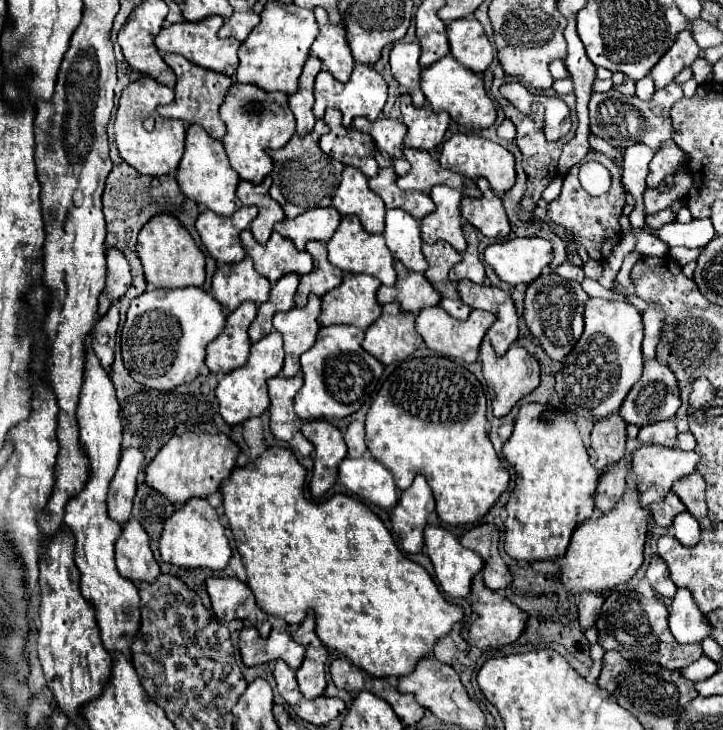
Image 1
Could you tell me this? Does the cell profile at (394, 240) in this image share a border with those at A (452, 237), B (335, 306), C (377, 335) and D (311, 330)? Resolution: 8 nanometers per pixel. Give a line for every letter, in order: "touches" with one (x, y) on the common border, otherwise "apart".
A: touches (420, 231)
B: apart
C: apart
D: apart

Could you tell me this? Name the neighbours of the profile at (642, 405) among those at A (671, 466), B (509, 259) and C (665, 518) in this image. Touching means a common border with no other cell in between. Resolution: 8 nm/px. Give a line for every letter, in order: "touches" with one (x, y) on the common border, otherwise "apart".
A: apart
B: apart
C: apart

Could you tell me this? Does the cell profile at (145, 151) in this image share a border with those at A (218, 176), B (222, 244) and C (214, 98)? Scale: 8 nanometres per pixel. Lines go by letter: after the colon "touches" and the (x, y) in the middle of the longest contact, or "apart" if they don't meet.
A: touches (183, 149)
B: apart
C: touches (168, 104)

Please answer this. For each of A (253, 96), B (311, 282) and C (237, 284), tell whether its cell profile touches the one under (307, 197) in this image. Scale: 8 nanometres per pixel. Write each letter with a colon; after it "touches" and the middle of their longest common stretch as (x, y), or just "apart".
A: touches (277, 148)
B: apart
C: apart

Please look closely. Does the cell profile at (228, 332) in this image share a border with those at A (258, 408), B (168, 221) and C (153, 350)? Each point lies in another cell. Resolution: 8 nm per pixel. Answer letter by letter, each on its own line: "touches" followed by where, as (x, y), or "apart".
A: touches (241, 365)
B: apart
C: touches (214, 339)

